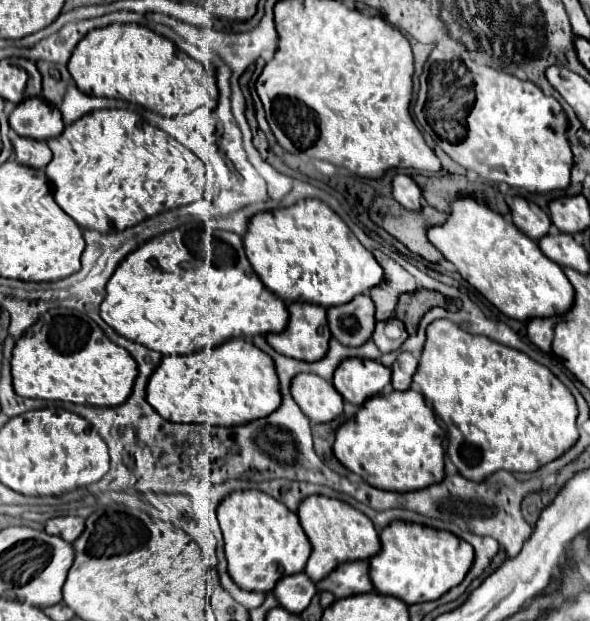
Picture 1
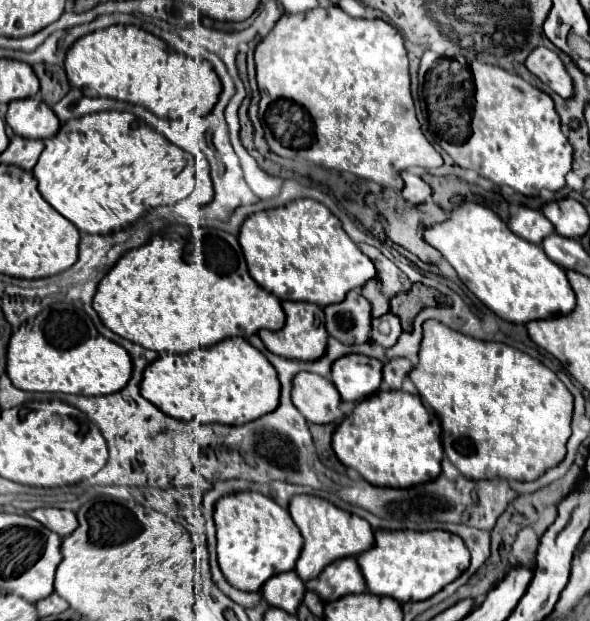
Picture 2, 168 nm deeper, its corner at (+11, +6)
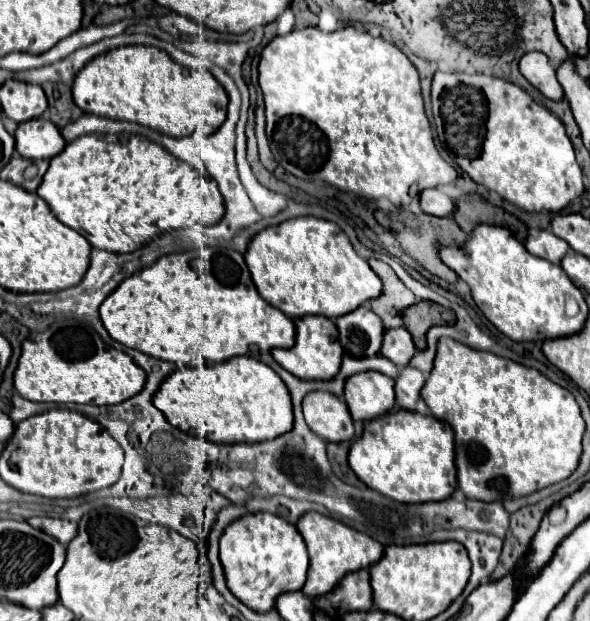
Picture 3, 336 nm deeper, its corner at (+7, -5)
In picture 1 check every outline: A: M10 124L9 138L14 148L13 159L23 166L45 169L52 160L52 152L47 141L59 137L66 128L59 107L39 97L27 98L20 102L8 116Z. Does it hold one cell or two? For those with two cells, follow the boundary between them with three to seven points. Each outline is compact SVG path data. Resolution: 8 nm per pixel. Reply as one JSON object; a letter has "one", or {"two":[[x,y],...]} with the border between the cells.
{"A":{"two":[[10,129],[25,137],[46,141]]}}

